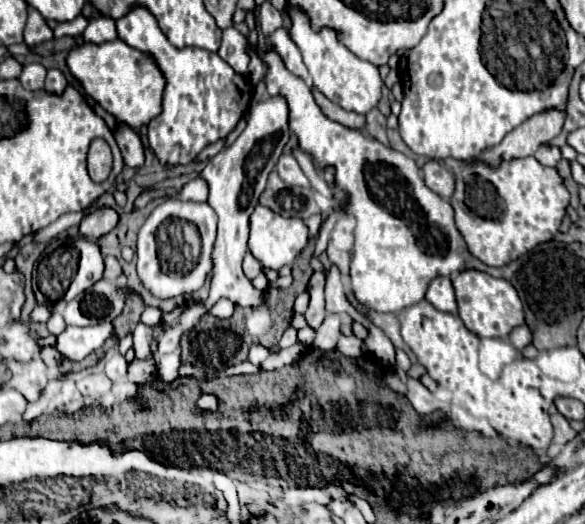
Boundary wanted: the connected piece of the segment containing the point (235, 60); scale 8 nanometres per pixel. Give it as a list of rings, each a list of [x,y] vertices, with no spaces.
[[[226,28],[224,36],[222,36],[222,46],[218,50],[218,54],[238,72],[238,74],[246,74],[248,70],[248,40],[244,34],[240,34],[236,28]]]

